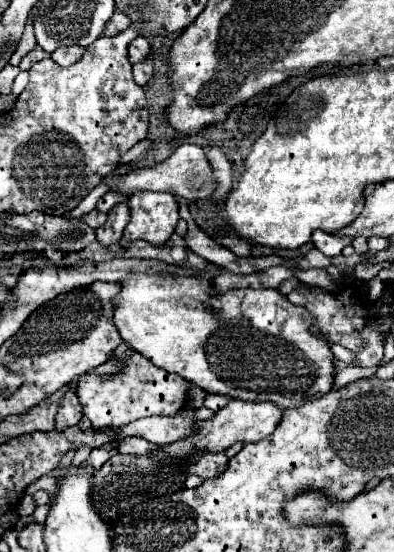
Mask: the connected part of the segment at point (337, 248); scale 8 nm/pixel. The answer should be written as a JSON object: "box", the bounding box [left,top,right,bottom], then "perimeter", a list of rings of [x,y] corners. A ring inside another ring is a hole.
{"box":[312,230,352,256],"perimeter":[[[316,230],[314,232],[314,238],[312,238],[312,244],[326,256],[338,256],[342,254],[344,246],[348,246],[352,240],[350,238],[338,238],[338,236],[332,236],[328,232],[322,232],[322,230]]]}

